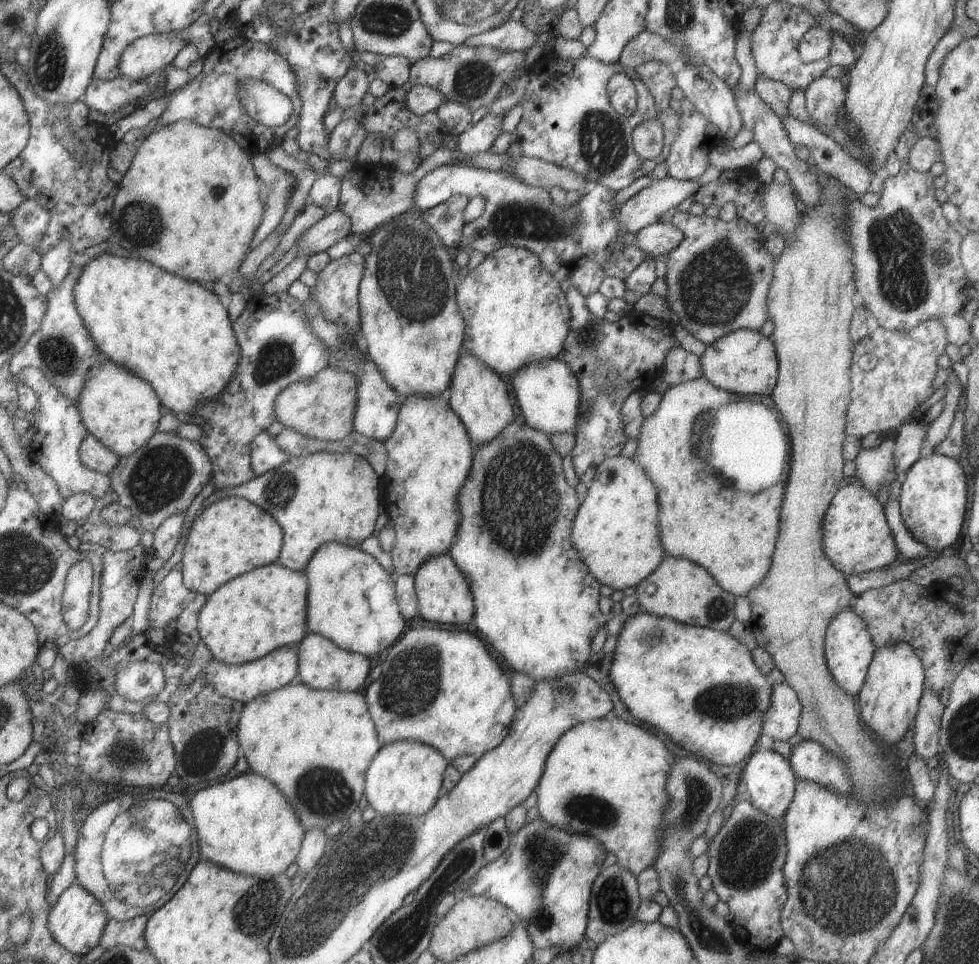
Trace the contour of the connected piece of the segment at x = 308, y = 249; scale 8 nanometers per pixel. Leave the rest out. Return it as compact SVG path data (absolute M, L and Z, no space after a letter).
M340 209L333 210L301 234L297 240L297 256L325 255L330 246L350 233L350 217Z

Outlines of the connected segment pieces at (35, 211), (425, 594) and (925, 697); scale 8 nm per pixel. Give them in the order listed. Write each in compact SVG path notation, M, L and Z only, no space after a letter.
M24 199L24 202L13 212L11 223L15 226L20 241L37 251L37 244L42 240L50 217L51 214L35 200Z
M440 553L427 558L416 571L415 589L419 602L419 613L424 619L438 624L470 624L475 604L473 592L464 573L449 553Z
M926 689L919 702L919 709L914 724L914 754L925 761L936 756L939 758L939 732L941 716L945 707L940 703L938 693Z

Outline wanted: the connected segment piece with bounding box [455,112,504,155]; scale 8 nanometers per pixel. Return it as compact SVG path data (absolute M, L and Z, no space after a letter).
M487 112L486 115L472 128L467 128L455 136L462 154L471 155L490 149L498 135L503 132L502 115Z

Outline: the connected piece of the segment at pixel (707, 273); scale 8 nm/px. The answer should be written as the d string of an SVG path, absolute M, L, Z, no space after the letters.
M676 207L667 210L658 221L675 224L683 232L680 244L669 252L664 277L668 289L666 299L676 313L677 321L705 345L740 329L754 329L762 335L772 336L775 326L767 298L774 280L775 258L766 250L764 242L759 240L757 226L740 214L736 219L724 222L718 217L680 212Z

